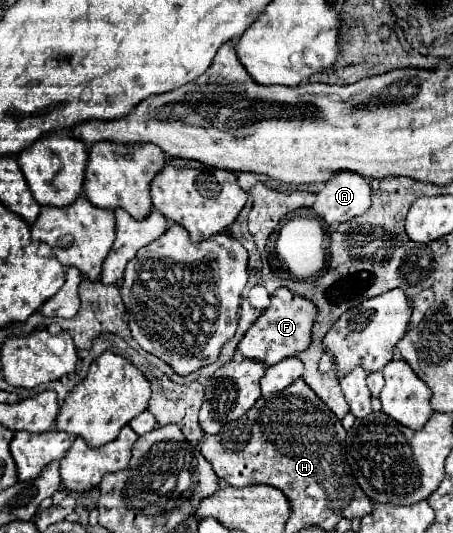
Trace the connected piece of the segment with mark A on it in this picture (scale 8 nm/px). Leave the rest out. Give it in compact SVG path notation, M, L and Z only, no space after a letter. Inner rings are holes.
M341 171L315 193L317 199L313 211L325 225L343 223L363 215L371 207L371 193L373 191L367 177L353 171Z

